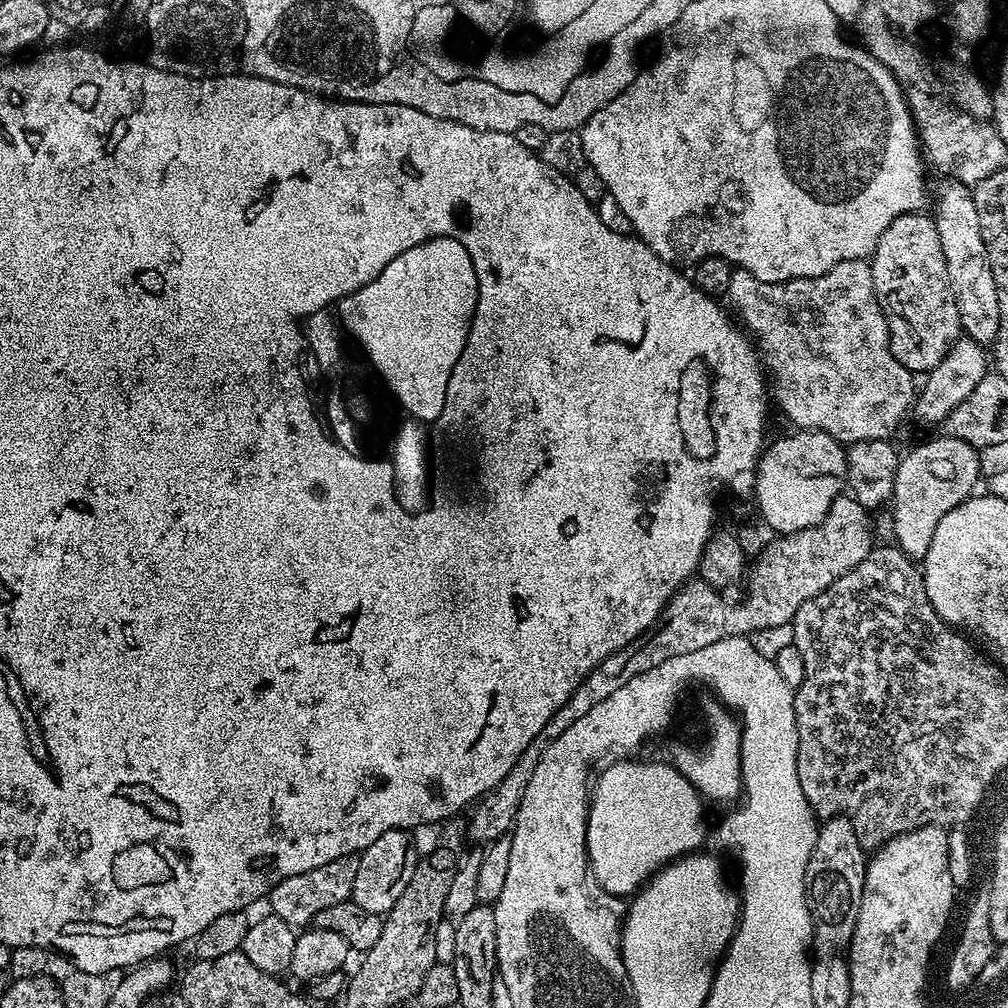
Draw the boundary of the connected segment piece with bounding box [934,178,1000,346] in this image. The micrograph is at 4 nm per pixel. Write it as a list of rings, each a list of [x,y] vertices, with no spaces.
[[[951,178],[943,179],[942,182],[937,196],[934,196],[934,204],[936,200],[934,219],[942,241],[943,254],[946,257],[947,274],[949,275],[951,289],[954,292],[961,329],[969,339],[988,346],[996,339],[998,326],[1000,325],[1000,315],[998,314],[997,283],[994,282],[993,271],[990,270],[989,258],[986,254],[986,246],[982,241],[978,212],[974,207],[972,191],[968,186]]]

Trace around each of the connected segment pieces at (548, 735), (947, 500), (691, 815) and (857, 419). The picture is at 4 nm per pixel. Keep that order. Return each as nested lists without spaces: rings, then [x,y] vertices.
[[[842,494],[830,506],[822,522],[797,532],[777,535],[765,546],[751,561],[750,571],[746,576],[748,589],[737,604],[727,600],[723,591],[713,588],[705,580],[693,578],[681,584],[668,599],[654,631],[645,635],[635,646],[623,648],[606,657],[546,722],[543,739],[546,738],[545,741],[548,742],[558,739],[570,725],[582,718],[582,714],[594,710],[598,702],[606,702],[606,698],[610,698],[610,694],[614,694],[618,686],[626,686],[626,682],[630,682],[634,674],[646,674],[646,670],[666,662],[666,658],[678,658],[678,654],[702,650],[713,642],[722,642],[722,638],[751,637],[758,630],[791,625],[802,602],[814,598],[819,592],[826,590],[826,586],[838,582],[842,574],[854,570],[858,562],[862,562],[872,553],[872,538],[874,539],[874,520],[869,509],[863,508],[855,496]]]
[[[937,435],[937,440],[928,440],[917,448],[901,455],[898,474],[894,478],[894,490],[890,501],[893,518],[892,536],[895,547],[905,552],[913,562],[923,561],[930,550],[934,530],[938,522],[950,514],[962,501],[977,491],[976,483],[981,483],[981,453],[972,444],[962,442],[953,436]]]
[[[620,760],[606,767],[593,783],[588,809],[587,850],[591,877],[616,896],[633,895],[649,876],[669,861],[697,851],[706,834],[701,794],[668,762]]]
[[[867,259],[863,260],[843,260],[838,262],[826,274],[821,276],[811,276],[810,278],[798,278],[797,280],[783,280],[782,282],[762,282],[754,278],[754,274],[743,270],[733,271],[730,282],[726,289],[727,303],[731,311],[738,317],[739,323],[746,329],[747,335],[754,341],[761,357],[763,367],[766,369],[767,379],[770,381],[770,396],[776,404],[796,423],[795,427],[800,430],[815,430],[825,432],[833,436],[835,440],[843,442],[845,445],[853,444],[859,440],[886,440],[893,434],[900,419],[904,415],[909,415],[914,404],[914,397],[918,392],[918,384],[913,373],[908,371],[898,358],[890,350],[890,334],[888,333],[888,323],[882,314],[882,306],[874,294],[874,278],[872,277],[872,266]]]

